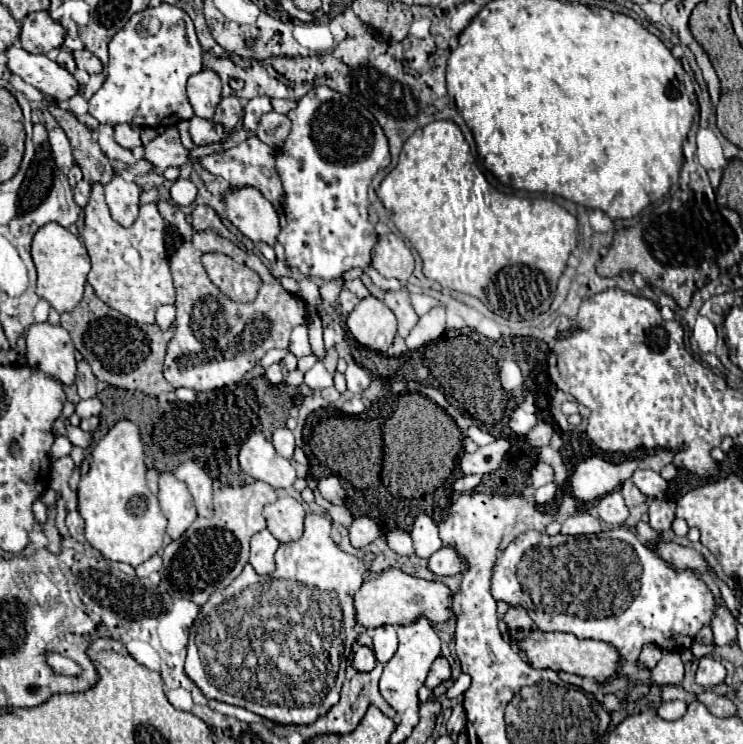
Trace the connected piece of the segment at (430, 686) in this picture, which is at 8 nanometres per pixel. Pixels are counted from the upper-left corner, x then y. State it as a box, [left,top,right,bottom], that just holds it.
[418,656,450,702]

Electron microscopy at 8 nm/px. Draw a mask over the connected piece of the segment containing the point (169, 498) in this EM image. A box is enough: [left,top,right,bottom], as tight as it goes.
[158,472,198,540]

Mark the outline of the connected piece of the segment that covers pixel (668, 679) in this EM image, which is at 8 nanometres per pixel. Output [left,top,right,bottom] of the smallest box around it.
[652,650,684,686]

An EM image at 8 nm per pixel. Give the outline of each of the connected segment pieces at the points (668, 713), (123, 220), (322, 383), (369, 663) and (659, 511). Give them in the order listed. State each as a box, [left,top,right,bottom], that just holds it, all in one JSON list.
[[658,700,688,720],[106,174,140,226],[304,362,334,390],[352,646,376,672],[648,498,674,532]]

